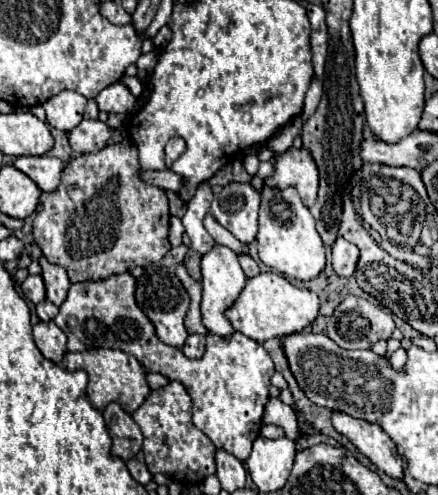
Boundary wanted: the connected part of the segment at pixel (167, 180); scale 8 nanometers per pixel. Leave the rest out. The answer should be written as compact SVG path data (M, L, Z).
M162 170L162 172L140 172L142 180L152 184L152 186L160 186L164 190L170 190L174 194L180 194L184 188L184 178L180 174L174 174L172 170Z

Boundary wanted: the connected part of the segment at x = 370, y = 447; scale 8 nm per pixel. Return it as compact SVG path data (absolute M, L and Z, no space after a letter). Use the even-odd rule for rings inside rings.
M332 412L334 428L344 434L366 458L392 478L402 478L404 462L392 444L392 438L378 426L366 420L356 420L342 412Z

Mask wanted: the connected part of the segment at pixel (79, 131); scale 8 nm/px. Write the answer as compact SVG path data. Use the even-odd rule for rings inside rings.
M82 120L76 128L68 132L70 146L78 154L90 154L106 148L108 138L110 138L110 128L100 120Z

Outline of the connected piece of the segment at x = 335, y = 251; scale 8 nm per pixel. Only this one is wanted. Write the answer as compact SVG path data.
M338 238L332 246L332 268L334 268L334 272L342 278L352 276L356 270L356 260L358 260L356 246L344 238Z

